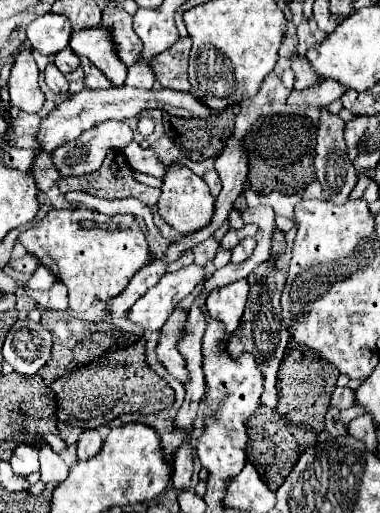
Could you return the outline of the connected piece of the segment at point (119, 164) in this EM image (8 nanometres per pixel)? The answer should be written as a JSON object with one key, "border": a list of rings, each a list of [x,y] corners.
{"border":[[[109,150],[103,166],[85,176],[69,176],[59,180],[59,190],[63,194],[71,190],[81,190],[99,198],[115,200],[115,198],[137,198],[143,204],[157,204],[161,190],[159,188],[149,188],[145,184],[139,184],[133,178],[133,172],[125,160],[125,156],[119,150]]]}

